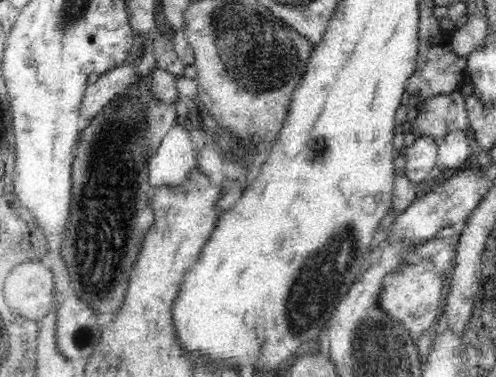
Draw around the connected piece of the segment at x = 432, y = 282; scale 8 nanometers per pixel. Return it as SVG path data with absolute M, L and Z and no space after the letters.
M420 260L414 266L406 265L398 272L387 274L382 279L382 288L379 294L379 307L394 321L400 322L410 338L415 341L420 338L430 326L440 322L440 296L444 288L444 276L436 276L432 270L430 260Z

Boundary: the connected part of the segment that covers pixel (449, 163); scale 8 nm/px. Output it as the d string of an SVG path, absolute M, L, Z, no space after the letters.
M464 131L449 132L442 140L437 142L437 166L445 168L462 168L471 155L468 136Z

